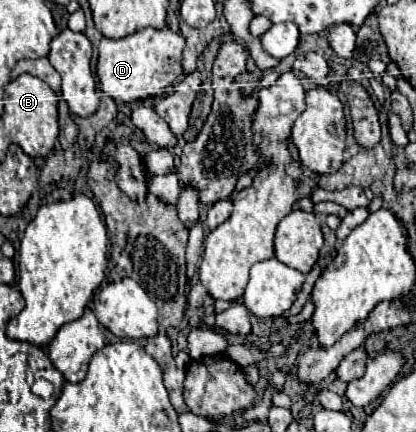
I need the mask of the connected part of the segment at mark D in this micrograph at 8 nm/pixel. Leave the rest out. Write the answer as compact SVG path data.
M167 26L161 30L143 28L121 40L101 38L97 60L97 78L101 92L121 102L135 102L145 100L149 96L165 94L165 88L175 84L183 74L181 70L183 48L185 38L179 32L169 30Z

